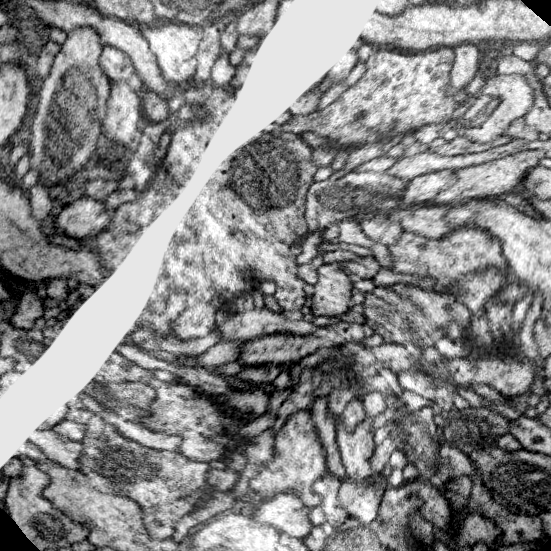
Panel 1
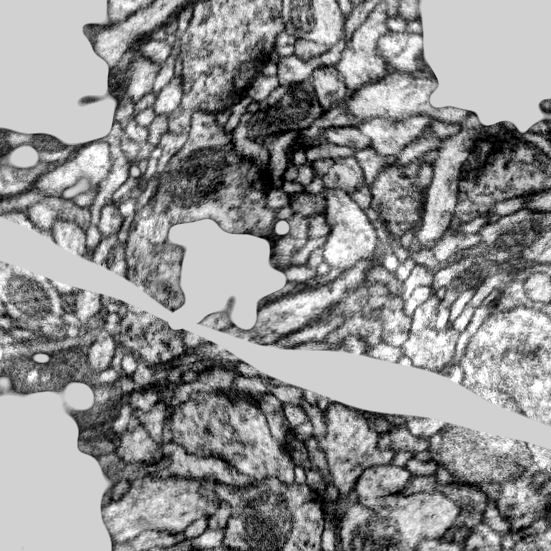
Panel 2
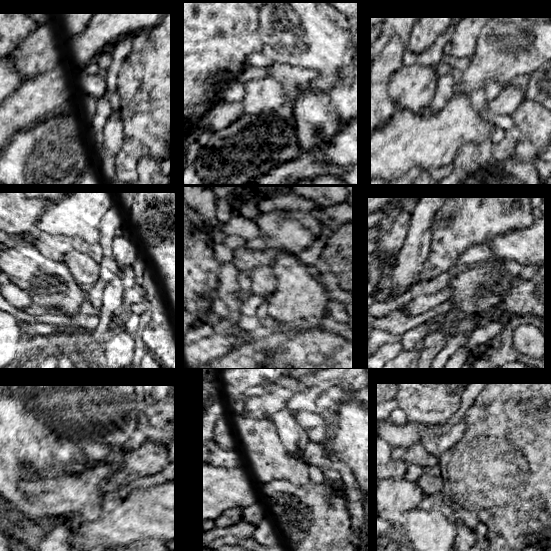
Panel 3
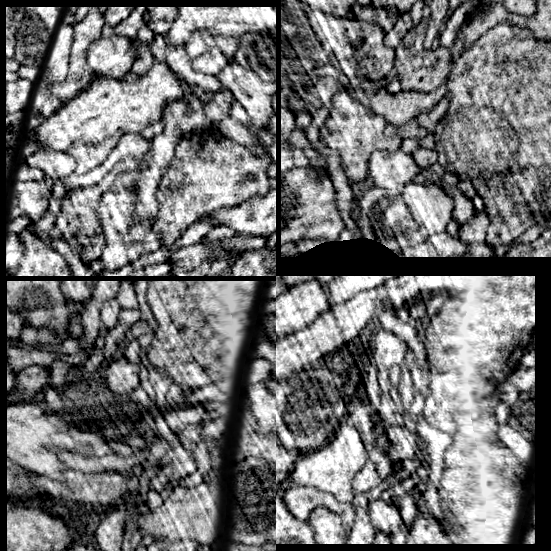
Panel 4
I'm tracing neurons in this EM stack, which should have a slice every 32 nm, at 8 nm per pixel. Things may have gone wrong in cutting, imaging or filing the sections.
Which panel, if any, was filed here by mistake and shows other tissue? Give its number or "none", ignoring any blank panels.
none

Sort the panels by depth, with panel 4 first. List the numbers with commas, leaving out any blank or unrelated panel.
4, 3, 2, 1

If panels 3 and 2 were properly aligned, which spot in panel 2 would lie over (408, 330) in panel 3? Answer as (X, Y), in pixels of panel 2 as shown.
(438, 273)

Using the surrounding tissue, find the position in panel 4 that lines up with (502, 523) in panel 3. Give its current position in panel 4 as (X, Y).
(498, 201)

